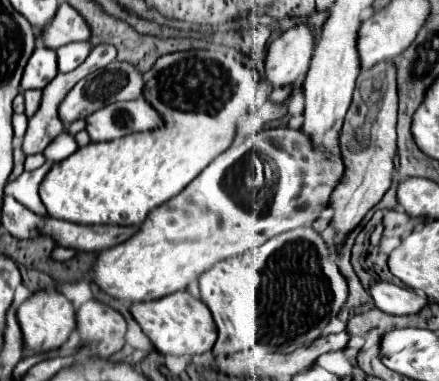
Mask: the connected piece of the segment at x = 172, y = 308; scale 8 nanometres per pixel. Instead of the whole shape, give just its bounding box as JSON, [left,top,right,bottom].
[130,292,216,356]

